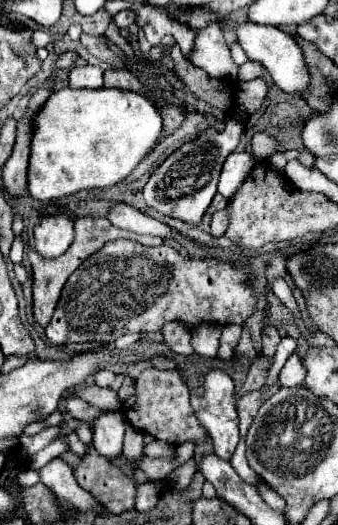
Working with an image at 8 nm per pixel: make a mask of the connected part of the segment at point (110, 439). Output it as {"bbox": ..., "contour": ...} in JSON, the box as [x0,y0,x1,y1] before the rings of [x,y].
{"bbox":[93,413,129,459],"contour":[[[107,413],[95,419],[93,423],[95,423],[93,431],[95,449],[107,459],[117,459],[123,453],[123,435],[129,425],[127,419],[121,413]]]}

